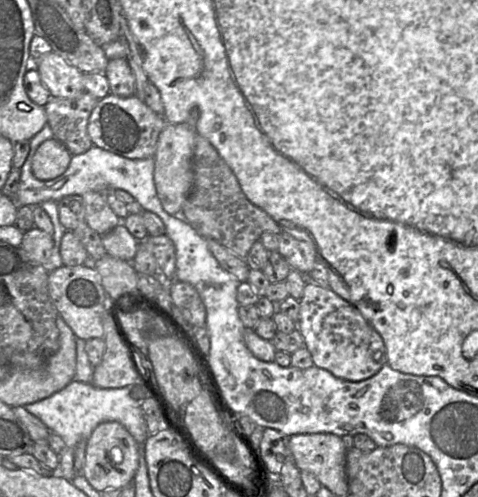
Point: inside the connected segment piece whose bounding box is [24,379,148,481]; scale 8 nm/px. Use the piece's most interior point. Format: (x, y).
(75, 411)

